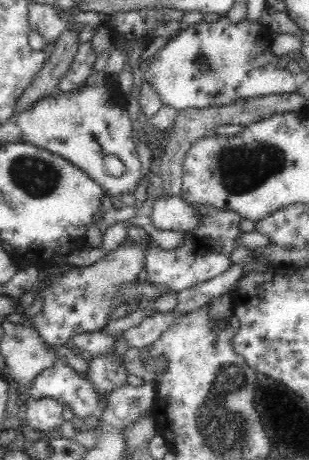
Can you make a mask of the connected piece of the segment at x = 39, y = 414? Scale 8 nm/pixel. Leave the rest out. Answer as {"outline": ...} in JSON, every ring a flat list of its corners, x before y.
{"outline":[[51,397,31,399,27,404,26,423,29,428,37,431,59,429,64,422,61,418,63,404]]}

